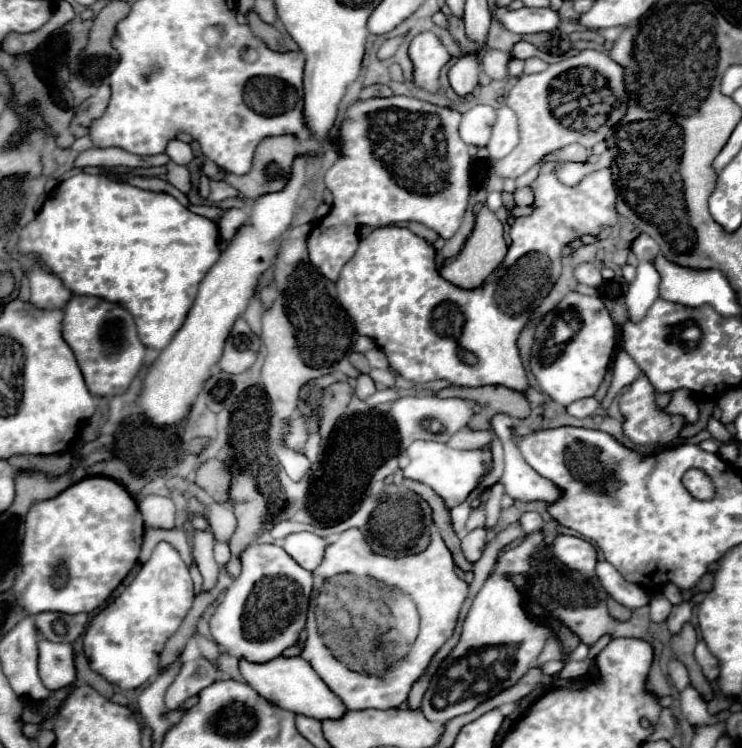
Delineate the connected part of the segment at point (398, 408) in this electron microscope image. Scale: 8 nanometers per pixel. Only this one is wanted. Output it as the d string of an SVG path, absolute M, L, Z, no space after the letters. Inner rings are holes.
M407 395L407 397L399 397L393 401L391 405L391 417L395 419L397 423L397 429L399 429L399 435L401 435L401 441L405 445L417 441L417 439L435 439L435 441L447 441L453 433L457 433L461 427L465 427L471 419L471 409L467 405L467 401L463 399L439 399L439 397L433 397L433 395ZM425 419L437 419L443 429L441 433L431 433L423 427L423 421Z

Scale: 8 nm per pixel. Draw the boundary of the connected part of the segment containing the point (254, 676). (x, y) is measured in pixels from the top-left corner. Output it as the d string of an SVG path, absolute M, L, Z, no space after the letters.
M277 657L269 663L263 665L255 665L255 663L247 663L241 661L239 663L241 673L245 677L245 681L259 691L259 695L263 695L267 701L305 715L305 717L313 717L317 721L325 721L325 719L341 719L345 715L345 705L341 703L341 699L323 683L323 679L319 679L319 675L313 671L313 667L301 659L301 657Z

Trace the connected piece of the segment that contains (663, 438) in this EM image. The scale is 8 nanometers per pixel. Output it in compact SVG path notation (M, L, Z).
M639 375L631 385L629 385L629 391L625 395L621 395L619 399L619 409L621 409L621 415L625 417L623 421L623 433L635 443L635 445L653 445L653 453L659 453L663 449L671 449L675 447L677 439L679 439L679 433L681 429L687 425L685 417L681 415L671 415L671 413L665 413L663 409L657 407L655 403L655 397L657 397L657 391L655 387L651 387L651 381L647 379L647 375Z

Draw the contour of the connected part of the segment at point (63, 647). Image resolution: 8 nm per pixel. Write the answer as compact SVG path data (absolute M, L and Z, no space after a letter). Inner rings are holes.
M39 641L39 677L51 691L67 687L75 681L73 647L69 643Z

